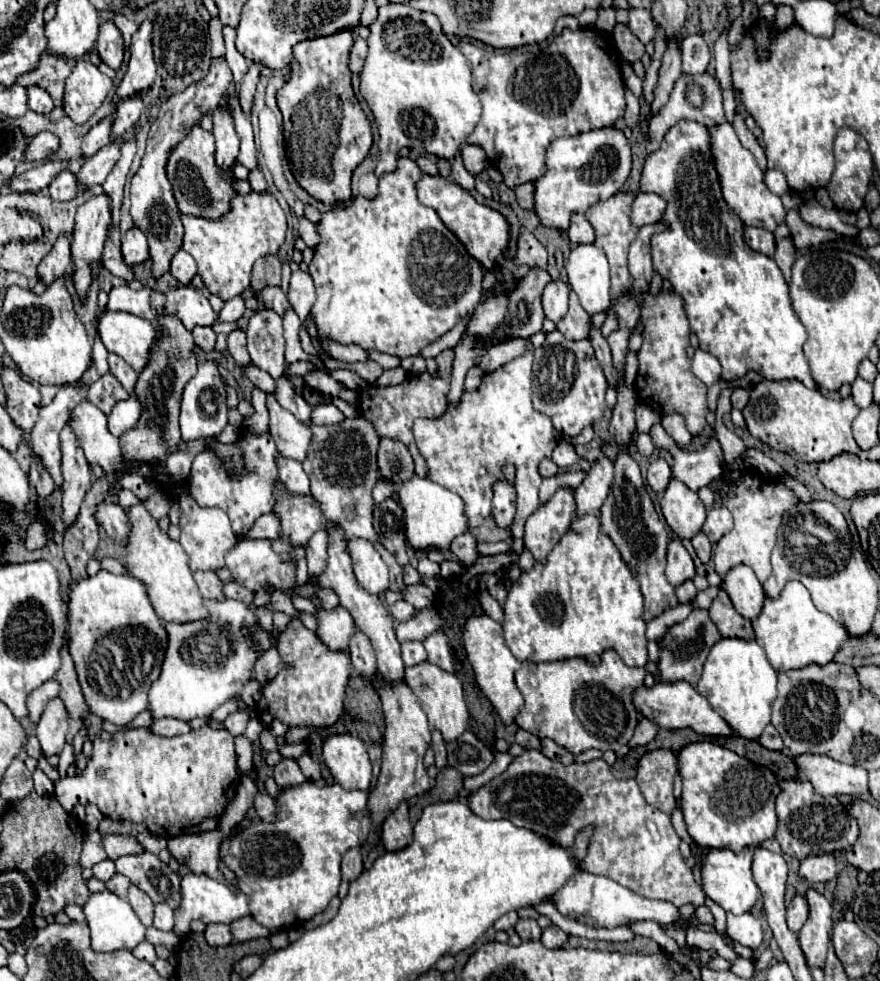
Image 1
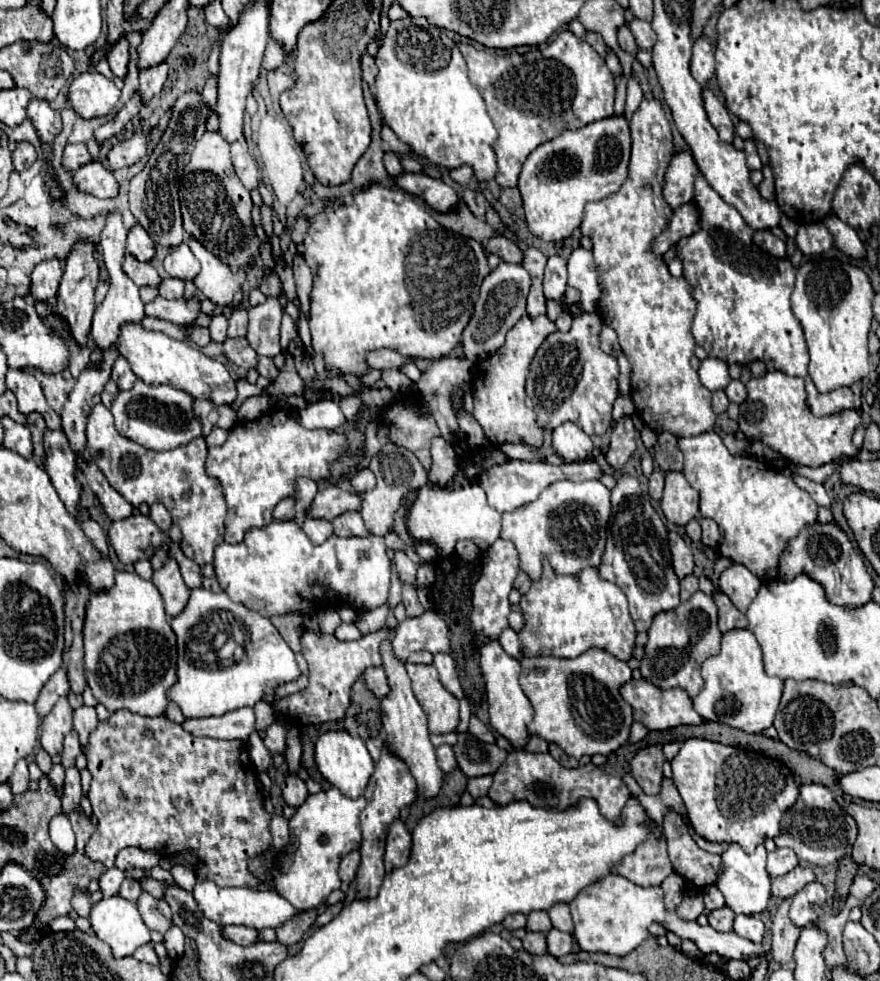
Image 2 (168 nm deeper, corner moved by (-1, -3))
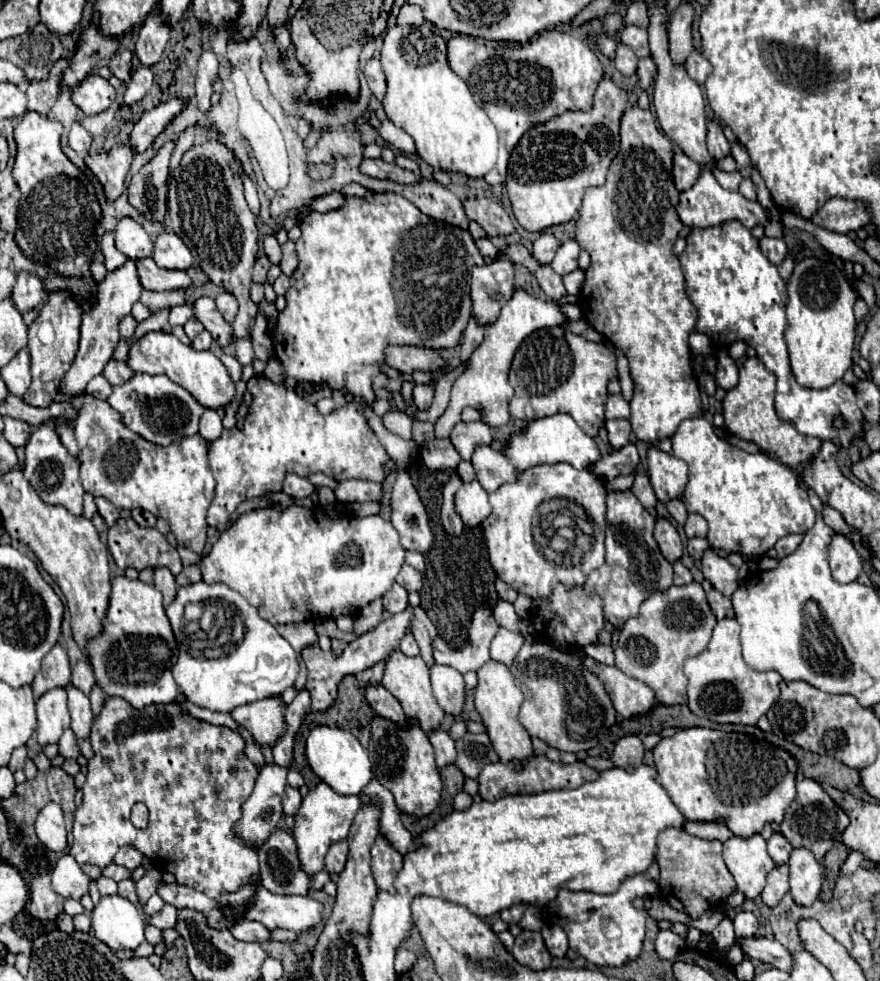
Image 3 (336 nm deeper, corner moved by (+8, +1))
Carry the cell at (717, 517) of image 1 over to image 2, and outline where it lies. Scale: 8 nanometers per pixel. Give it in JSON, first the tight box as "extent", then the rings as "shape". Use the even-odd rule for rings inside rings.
{"extent":[701,518,719,548],"shape":[[[701,518],[701,528],[703,528],[703,544],[715,548],[717,542],[719,542],[719,528],[717,528],[717,522],[713,522],[711,518]]]}

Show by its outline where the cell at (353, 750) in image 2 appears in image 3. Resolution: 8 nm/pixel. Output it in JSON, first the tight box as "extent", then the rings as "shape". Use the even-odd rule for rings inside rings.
{"extent":[306,726,372,794],"shape":[[[316,726],[306,740],[306,758],[314,774],[318,774],[338,794],[360,794],[362,788],[372,780],[370,758],[350,730]]]}

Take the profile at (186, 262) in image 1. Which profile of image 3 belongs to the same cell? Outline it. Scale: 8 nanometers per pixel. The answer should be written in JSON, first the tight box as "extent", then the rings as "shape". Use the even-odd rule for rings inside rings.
{"extent":[154,232,192,270],"shape":[[[162,232],[154,242],[154,262],[168,270],[188,270],[192,266],[192,254],[186,244],[174,232]]]}

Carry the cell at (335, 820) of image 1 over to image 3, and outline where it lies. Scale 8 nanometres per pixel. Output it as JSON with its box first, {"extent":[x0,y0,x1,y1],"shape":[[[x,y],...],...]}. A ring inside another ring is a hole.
{"extent":[292,782,360,876],"shape":[[[320,782],[312,792],[308,792],[308,796],[302,800],[300,810],[294,816],[294,828],[292,828],[292,836],[296,840],[298,846],[298,858],[300,858],[300,866],[308,876],[314,876],[322,870],[326,870],[324,866],[324,856],[328,852],[328,848],[334,842],[346,840],[354,814],[360,808],[360,798],[358,796],[342,796],[336,794],[328,784]]]}

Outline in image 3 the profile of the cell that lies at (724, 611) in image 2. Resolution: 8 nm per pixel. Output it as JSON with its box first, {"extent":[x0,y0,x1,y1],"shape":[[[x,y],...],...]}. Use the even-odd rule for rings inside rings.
{"extent":[708,590,734,620],"shape":[[[710,590],[708,592],[708,604],[710,604],[710,608],[712,608],[712,612],[714,612],[714,616],[718,618],[718,620],[722,620],[722,618],[734,618],[734,610],[732,610],[732,602],[730,602],[730,598],[726,598],[726,596],[722,596],[718,590]]]}

